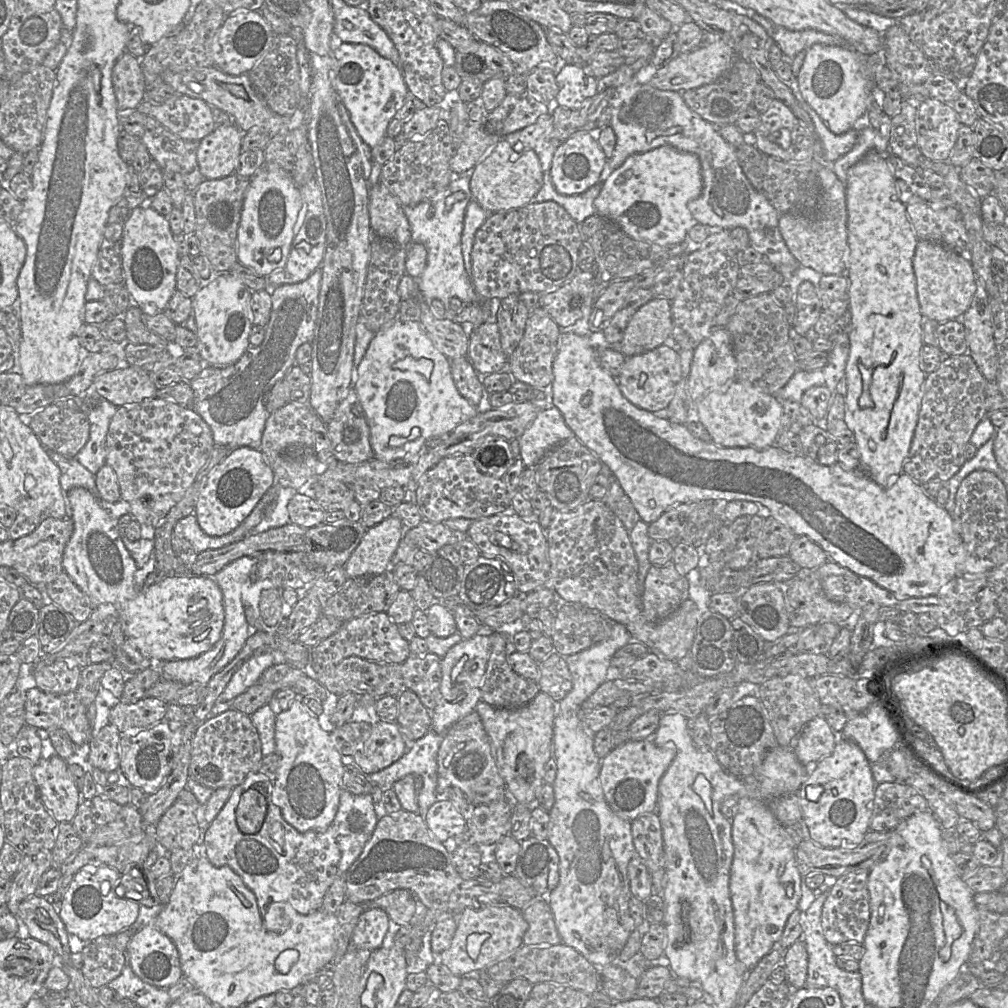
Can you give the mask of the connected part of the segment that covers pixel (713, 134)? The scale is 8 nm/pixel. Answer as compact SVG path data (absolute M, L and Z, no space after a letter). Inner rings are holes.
M633 77L614 89L614 97L611 98L611 126L616 135L615 149L609 159L610 165L613 167L612 171L620 167L629 156L645 153L662 146L670 146L676 150L696 155L701 163L703 190L698 198L688 203L688 208L695 221L712 228L732 230L741 227L746 229L749 244L783 275L785 282L789 282L800 265L789 251L781 235L779 213L761 193L754 189L744 174L735 151L723 139L717 127L691 110L685 103L682 93L660 90L650 82L638 83Z

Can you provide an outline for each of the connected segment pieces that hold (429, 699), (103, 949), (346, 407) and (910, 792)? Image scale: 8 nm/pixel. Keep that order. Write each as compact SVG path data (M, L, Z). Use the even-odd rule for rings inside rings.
M428 652L424 656L410 654L402 664L406 689L414 692L429 712L434 710L439 701L441 661L442 658Z
M85 944L82 950L81 970L90 984L100 989L107 986L122 972L126 953L115 946Z
M355 388L349 389L327 429L337 461L360 464L373 458L370 428Z
M898 781L876 784L870 830L892 832L908 817L926 810L927 801L910 785Z

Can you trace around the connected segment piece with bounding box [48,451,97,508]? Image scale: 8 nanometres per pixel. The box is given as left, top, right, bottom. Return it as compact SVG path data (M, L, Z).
M48 451L48 453L51 459L56 463L56 466L60 471L60 485L63 494L65 495L65 508L66 508L66 497L69 491L74 487L82 487L87 489L91 493L97 494L95 476L83 465L81 465L75 457L67 458L54 451Z

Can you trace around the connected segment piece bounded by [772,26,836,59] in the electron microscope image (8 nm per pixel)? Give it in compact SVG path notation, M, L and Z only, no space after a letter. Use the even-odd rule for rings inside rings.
M780 26L774 27L772 38L783 55L791 59L794 59L799 52L806 51L813 44L833 45L836 42L835 37L816 30L793 31Z

